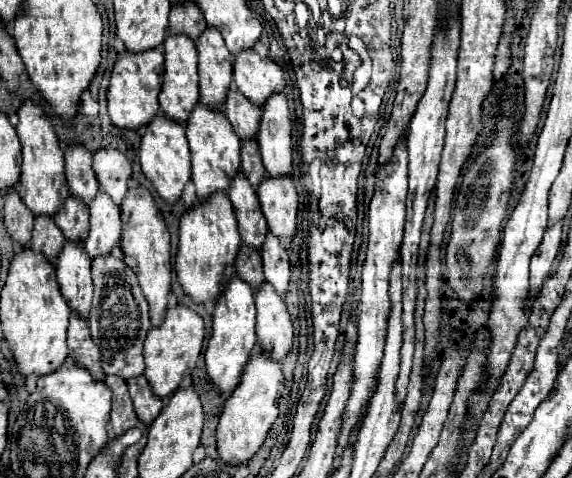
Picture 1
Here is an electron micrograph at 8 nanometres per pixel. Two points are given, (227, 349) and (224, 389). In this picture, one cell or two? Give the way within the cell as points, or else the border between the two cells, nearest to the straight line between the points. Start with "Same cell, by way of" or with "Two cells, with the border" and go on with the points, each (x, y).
Same cell, by way of (228, 373)

